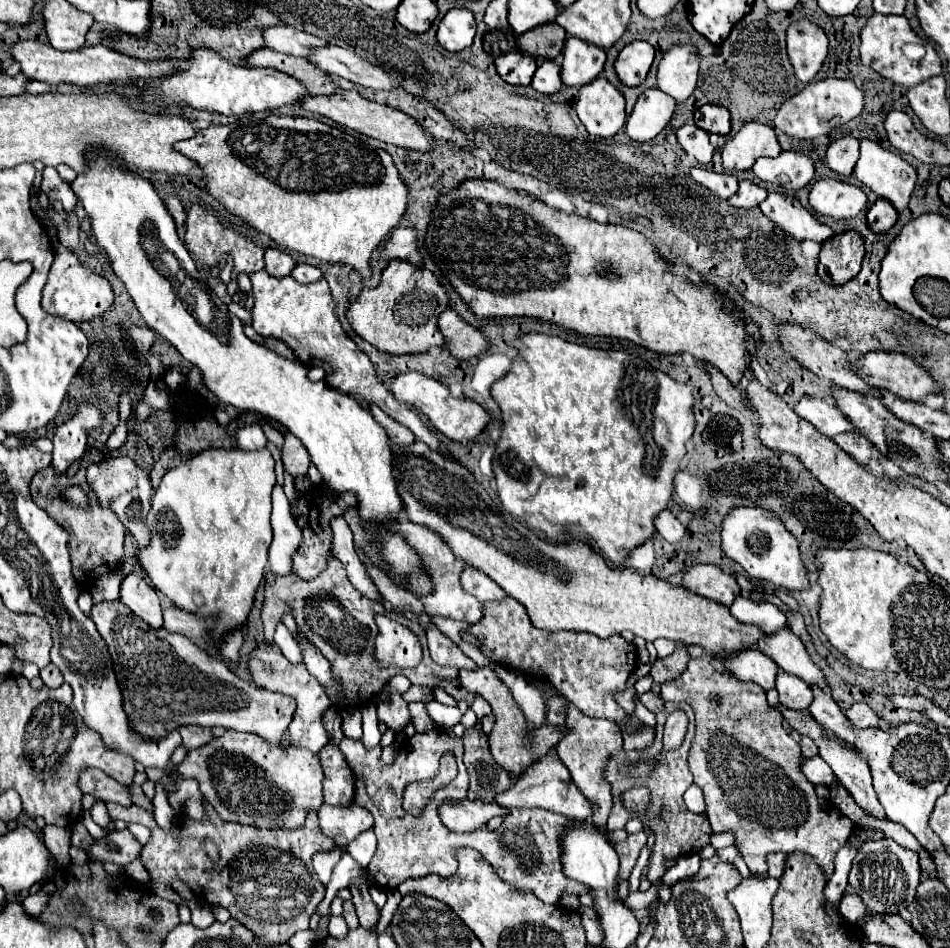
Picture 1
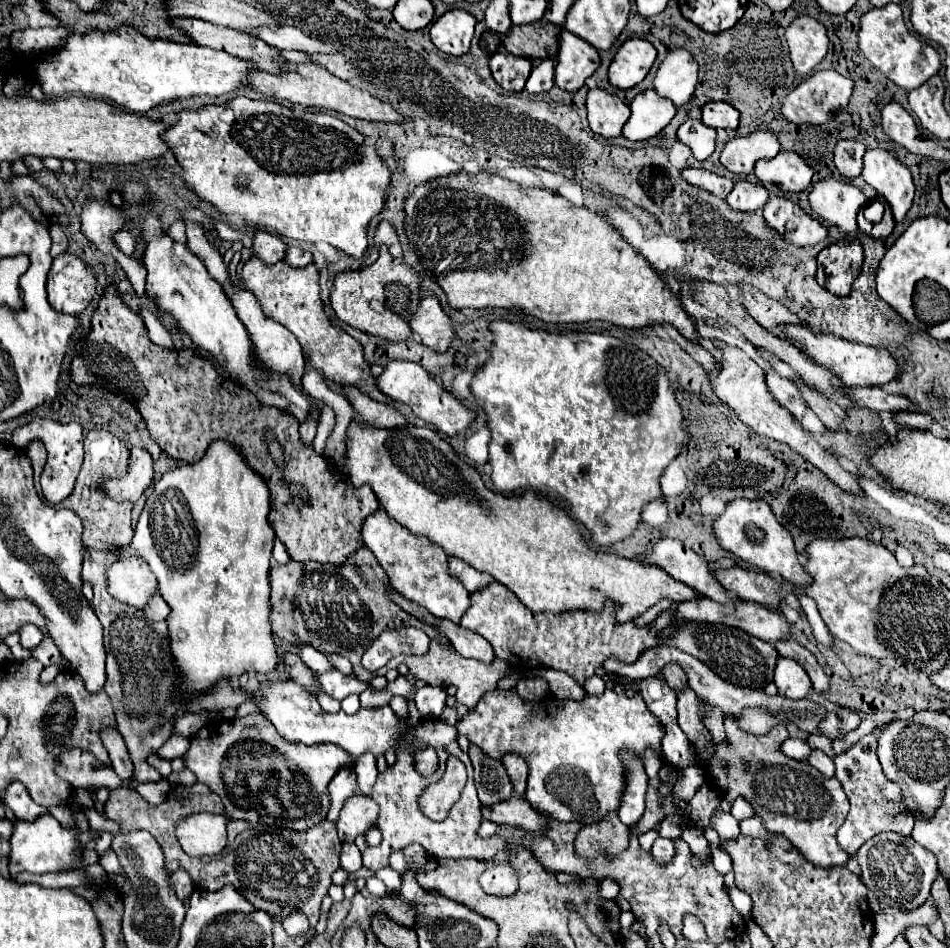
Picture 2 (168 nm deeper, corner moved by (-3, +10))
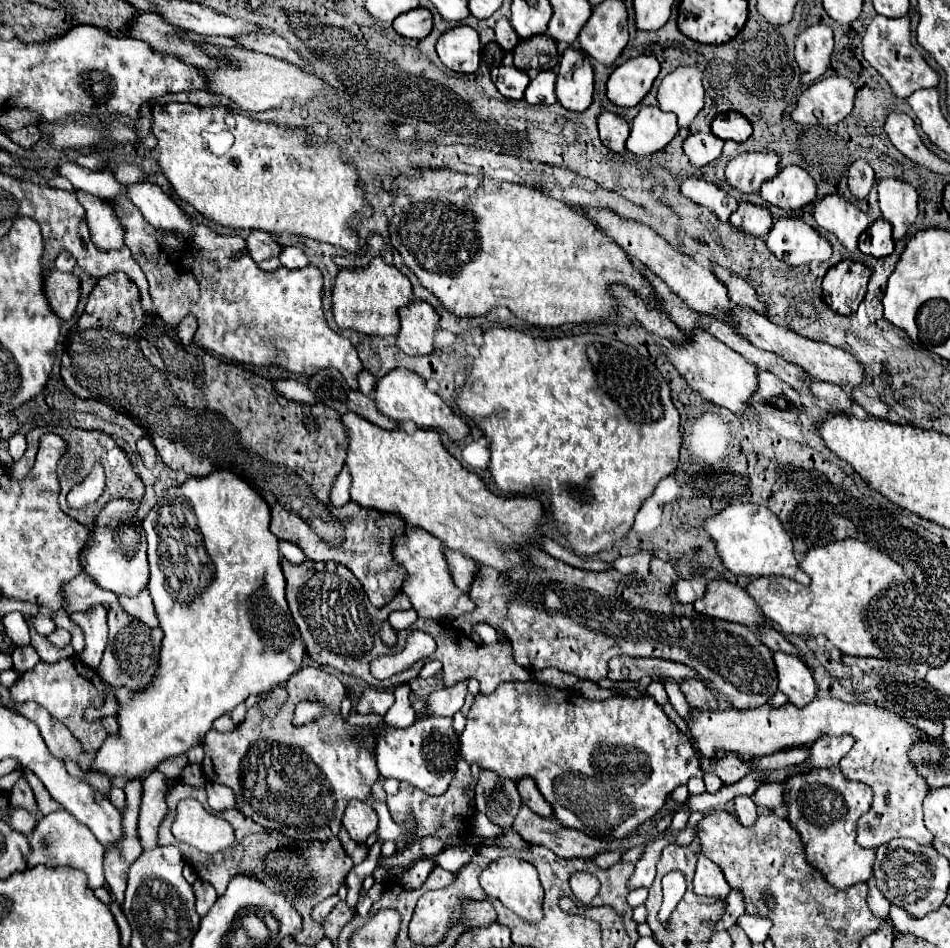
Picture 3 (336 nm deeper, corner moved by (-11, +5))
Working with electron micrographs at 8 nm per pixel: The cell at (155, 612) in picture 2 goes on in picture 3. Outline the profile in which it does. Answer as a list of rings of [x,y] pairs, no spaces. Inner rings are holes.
[[[143,589],[137,597],[125,597],[125,595],[119,595],[117,597],[119,605],[123,607],[123,611],[139,621],[143,621],[145,625],[149,627],[157,627],[159,621],[157,621],[157,613],[153,609],[153,601],[151,601],[151,595],[147,589]]]

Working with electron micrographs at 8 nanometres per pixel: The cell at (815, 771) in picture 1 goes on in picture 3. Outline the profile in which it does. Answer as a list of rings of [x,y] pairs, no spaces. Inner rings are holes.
[[[670,680],[663,682],[664,688],[668,695],[670,704],[674,707],[677,713],[686,720],[689,715],[689,705],[685,699],[685,696],[680,690],[680,685],[673,683]]]

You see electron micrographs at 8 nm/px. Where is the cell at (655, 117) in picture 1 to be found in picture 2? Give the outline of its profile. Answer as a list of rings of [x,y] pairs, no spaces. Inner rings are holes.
[[[653,88],[637,94],[629,108],[631,118],[623,126],[623,136],[633,142],[659,134],[677,112],[673,102],[665,96],[659,96]]]

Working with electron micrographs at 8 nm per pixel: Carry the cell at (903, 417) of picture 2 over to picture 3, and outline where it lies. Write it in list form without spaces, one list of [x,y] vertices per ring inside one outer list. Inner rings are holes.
[[[855,387],[855,389],[853,389],[851,399],[853,399],[859,407],[863,407],[869,415],[873,415],[873,417],[877,417],[877,419],[887,419],[889,407],[887,407],[881,399],[875,399],[875,401],[873,401],[869,395],[865,395],[865,393],[863,393],[863,389],[861,389],[861,387]]]

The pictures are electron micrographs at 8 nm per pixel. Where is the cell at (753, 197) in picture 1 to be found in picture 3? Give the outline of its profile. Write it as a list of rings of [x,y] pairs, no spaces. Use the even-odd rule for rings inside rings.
[[[739,203],[739,209],[731,215],[729,223],[735,229],[741,229],[753,237],[765,237],[771,231],[773,217],[763,207],[757,207],[751,203]]]

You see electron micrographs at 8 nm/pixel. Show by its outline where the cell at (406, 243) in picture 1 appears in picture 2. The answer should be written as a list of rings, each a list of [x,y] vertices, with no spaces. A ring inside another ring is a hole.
[[[383,220],[383,222],[377,226],[373,244],[375,244],[375,246],[387,246],[393,258],[401,258],[401,256],[403,256],[397,230],[395,230],[395,226],[393,226],[391,222],[385,222],[385,220]]]

